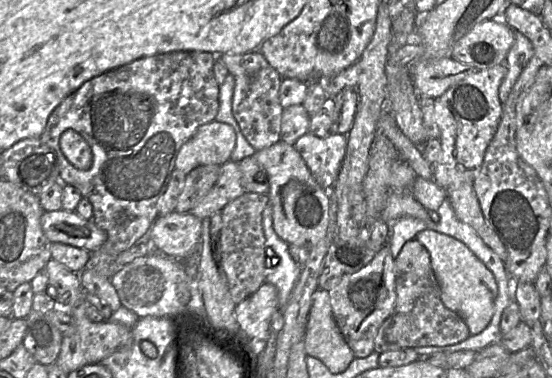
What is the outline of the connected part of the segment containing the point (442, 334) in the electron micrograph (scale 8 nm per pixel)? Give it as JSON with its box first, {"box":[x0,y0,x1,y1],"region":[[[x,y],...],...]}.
{"box":[374,239,471,354],"region":[[[416,239],[407,241],[394,259],[396,315],[408,319],[409,330],[396,341],[386,338],[386,331],[396,322],[392,317],[387,318],[379,326],[374,338],[374,351],[378,354],[404,348],[421,346],[448,346],[467,339],[471,334],[464,320],[455,312],[449,310],[441,301],[438,281],[432,270],[428,250]]]}

